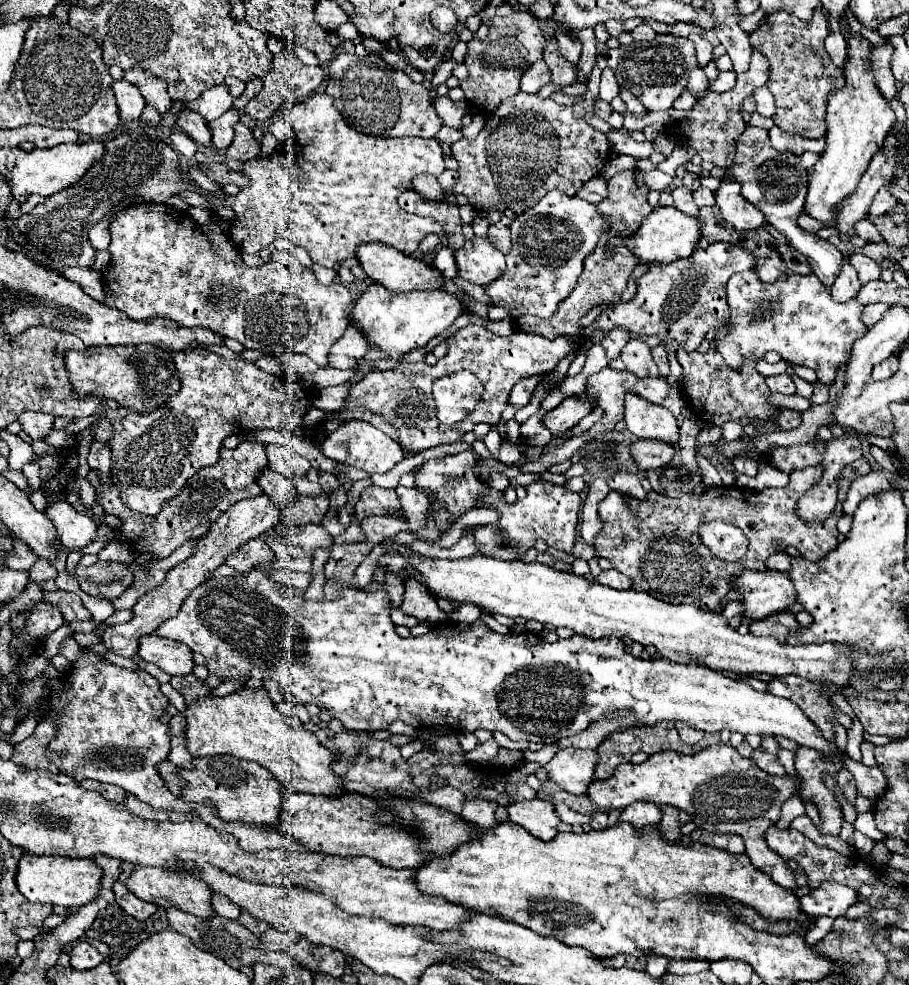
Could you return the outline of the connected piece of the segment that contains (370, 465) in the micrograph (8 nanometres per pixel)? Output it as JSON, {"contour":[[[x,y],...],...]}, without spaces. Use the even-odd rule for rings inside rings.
{"contour":[[[349,420],[347,424],[339,426],[335,432],[331,432],[323,444],[321,444],[321,452],[335,460],[335,462],[341,462],[341,464],[347,464],[347,466],[353,466],[353,468],[359,468],[367,474],[383,474],[383,472],[389,472],[397,462],[403,460],[403,452],[401,452],[401,446],[391,440],[385,432],[377,430],[375,426],[363,422],[363,420]]]}

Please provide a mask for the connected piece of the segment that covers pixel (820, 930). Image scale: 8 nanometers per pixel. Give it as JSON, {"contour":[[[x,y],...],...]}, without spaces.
{"contour":[[[817,916],[815,922],[813,922],[813,926],[807,930],[805,940],[807,940],[809,944],[817,944],[817,942],[831,930],[833,922],[835,922],[835,920],[829,918],[829,916]]]}

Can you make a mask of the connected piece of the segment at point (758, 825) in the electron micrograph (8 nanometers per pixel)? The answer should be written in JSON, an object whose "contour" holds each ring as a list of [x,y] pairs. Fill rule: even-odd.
{"contour":[[[715,744],[697,754],[685,756],[679,752],[659,752],[643,764],[621,764],[607,780],[593,780],[589,798],[601,812],[623,810],[637,800],[649,800],[659,806],[675,806],[685,810],[693,822],[711,832],[739,834],[745,840],[751,864],[769,874],[783,888],[795,888],[793,872],[785,860],[765,844],[765,832],[779,820],[779,806],[791,798],[801,786],[799,776],[769,776],[761,772],[751,758],[743,758],[733,746]]]}

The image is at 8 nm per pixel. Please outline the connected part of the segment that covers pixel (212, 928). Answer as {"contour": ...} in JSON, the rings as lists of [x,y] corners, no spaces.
{"contour":[[[167,908],[167,918],[169,918],[169,924],[175,932],[179,934],[185,934],[197,948],[201,950],[207,950],[211,952],[213,956],[225,960],[231,968],[243,968],[243,966],[253,966],[257,962],[263,962],[263,964],[277,964],[277,966],[283,966],[283,968],[299,968],[301,964],[285,954],[285,952],[271,952],[267,950],[259,938],[255,938],[253,932],[249,932],[241,922],[237,920],[227,920],[219,914],[213,916],[213,920],[197,920],[197,916],[189,916],[187,912],[181,912],[177,908]]]}

